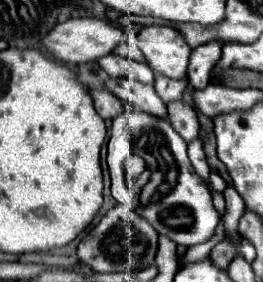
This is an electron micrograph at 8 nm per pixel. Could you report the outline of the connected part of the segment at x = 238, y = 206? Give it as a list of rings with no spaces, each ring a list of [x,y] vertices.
[[[226,184],[224,198],[226,198],[226,216],[224,216],[224,222],[226,222],[226,236],[230,238],[230,236],[236,236],[238,220],[240,220],[240,216],[244,214],[246,206],[244,206],[244,200],[240,198],[240,194],[234,190],[232,184]]]

